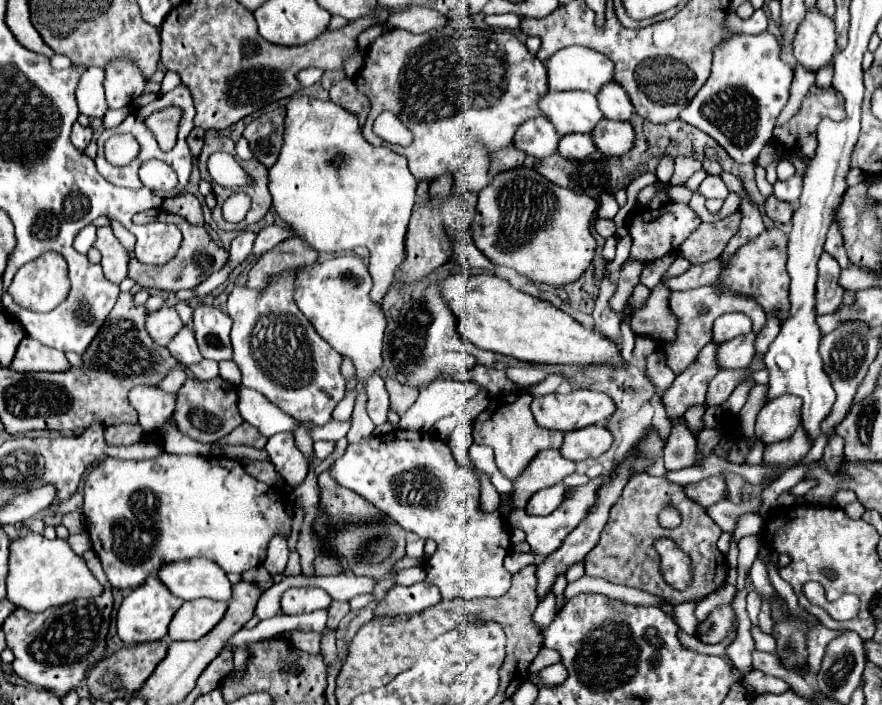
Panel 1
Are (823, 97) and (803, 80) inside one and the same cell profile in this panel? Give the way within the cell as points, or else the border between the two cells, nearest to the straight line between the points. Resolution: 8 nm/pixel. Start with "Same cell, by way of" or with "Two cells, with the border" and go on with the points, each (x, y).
Two cells, with the border (775, 127), (786, 124), (800, 110), (804, 96), (808, 94), (808, 90), (815, 83)

